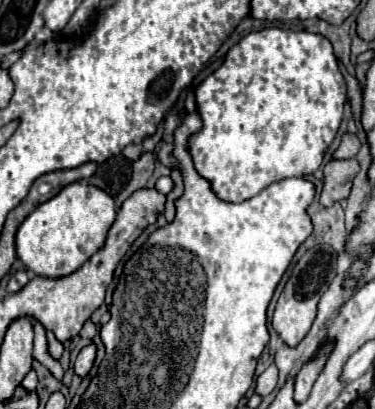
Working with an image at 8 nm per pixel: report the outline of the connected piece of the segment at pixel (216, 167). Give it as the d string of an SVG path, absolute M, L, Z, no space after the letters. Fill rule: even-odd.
M269 27L269 29L261 29L257 33L249 33L247 37L241 39L241 43L231 47L223 65L197 87L195 97L197 97L197 111L201 115L203 127L201 127L201 131L197 131L195 135L189 137L189 153L193 157L193 165L197 167L197 173L211 183L211 191L221 201L241 203L245 199L251 199L253 195L257 195L261 189L265 189L267 185L271 185L275 181L281 181L281 179L287 179L287 177L305 177L305 175L311 175L311 173L317 171L317 167L323 161L325 151L333 143L337 129L341 125L347 89L345 89L345 81L343 81L343 75L339 71L339 63L337 63L337 57L333 53L329 39L325 39L323 35L317 35L317 33L307 33L307 31L291 31L291 29Z

